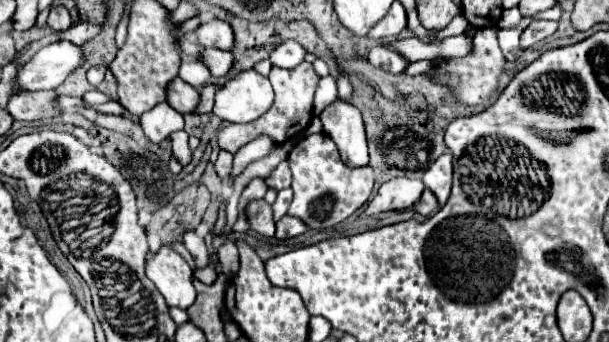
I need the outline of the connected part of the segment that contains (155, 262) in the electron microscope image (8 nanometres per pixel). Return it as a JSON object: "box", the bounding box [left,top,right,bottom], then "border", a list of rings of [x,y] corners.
{"box":[146,246,196,310],"border":[[[162,246],[154,256],[148,258],[146,276],[160,290],[168,306],[182,310],[192,306],[196,298],[196,290],[192,286],[192,270],[172,246]]]}

